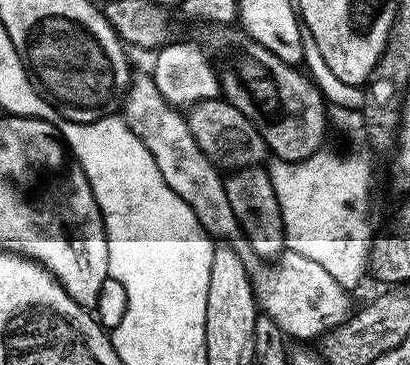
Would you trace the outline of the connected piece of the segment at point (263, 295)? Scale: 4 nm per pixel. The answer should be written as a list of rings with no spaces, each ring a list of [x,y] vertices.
[[[150,73],[135,74],[131,78],[120,111],[132,133],[136,133],[152,153],[164,181],[168,181],[168,189],[189,205],[206,234],[218,241],[233,241],[234,250],[246,262],[254,299],[261,314],[272,317],[287,337],[298,339],[294,341],[317,341],[350,318],[350,295],[342,288],[342,279],[332,277],[332,273],[316,261],[289,249],[283,251],[276,261],[263,261],[250,250],[245,238],[239,237],[236,213],[232,213],[232,204],[228,201],[223,172],[202,152],[200,145],[196,145],[185,114],[160,95]]]

